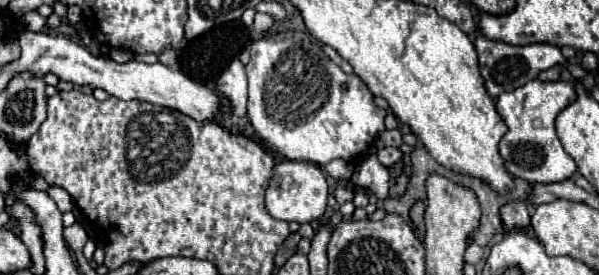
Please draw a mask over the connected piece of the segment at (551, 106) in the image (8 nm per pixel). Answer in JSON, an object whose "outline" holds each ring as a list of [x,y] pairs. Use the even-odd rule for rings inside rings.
{"outline":[[[530,80],[528,84],[498,96],[496,110],[508,126],[508,132],[500,142],[500,154],[506,160],[506,168],[510,174],[514,174],[516,178],[524,178],[532,184],[564,182],[572,178],[572,174],[576,172],[576,162],[562,148],[554,126],[558,112],[564,110],[572,100],[576,100],[574,82],[564,80],[556,82]]]}

